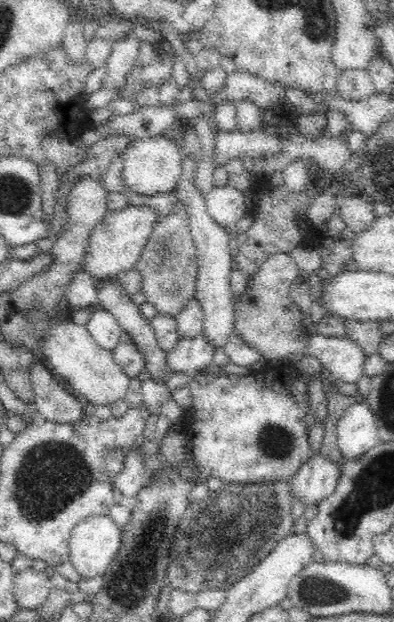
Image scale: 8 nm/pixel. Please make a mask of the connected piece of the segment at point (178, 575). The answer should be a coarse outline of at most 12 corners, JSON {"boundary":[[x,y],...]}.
{"boundary":[[289,482],[194,502],[167,585],[227,590],[293,532]]}

